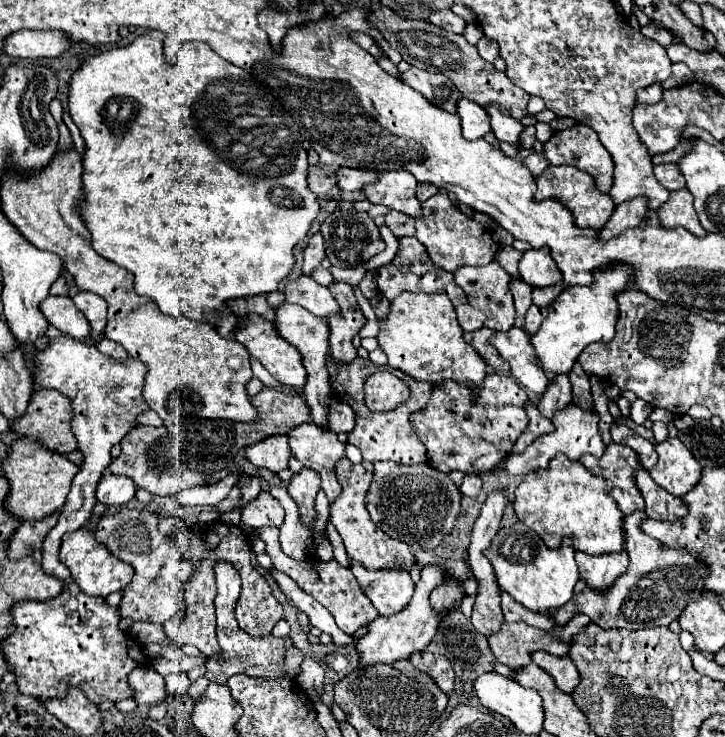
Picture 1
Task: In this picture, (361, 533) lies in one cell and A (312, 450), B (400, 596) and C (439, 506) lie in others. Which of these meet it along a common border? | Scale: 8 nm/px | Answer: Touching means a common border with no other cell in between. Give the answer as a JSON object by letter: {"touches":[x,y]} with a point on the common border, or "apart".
{"A":{"touches":[336,478]},"B":{"touches":[379,568]},"C":{"touches":[376,524]}}

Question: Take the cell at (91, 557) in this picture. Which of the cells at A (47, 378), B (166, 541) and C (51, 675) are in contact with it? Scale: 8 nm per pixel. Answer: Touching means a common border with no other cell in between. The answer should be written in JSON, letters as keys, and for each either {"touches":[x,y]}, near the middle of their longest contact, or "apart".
{"A":{"touches":[59,552]},"B":{"touches":[116,558]},"C":{"touches":[92,595]}}

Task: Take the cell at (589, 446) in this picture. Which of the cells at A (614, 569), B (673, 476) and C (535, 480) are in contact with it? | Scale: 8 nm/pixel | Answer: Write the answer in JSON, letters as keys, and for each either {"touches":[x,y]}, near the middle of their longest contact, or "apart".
{"A":"apart","B":"apart","C":{"touches":[550,459]}}

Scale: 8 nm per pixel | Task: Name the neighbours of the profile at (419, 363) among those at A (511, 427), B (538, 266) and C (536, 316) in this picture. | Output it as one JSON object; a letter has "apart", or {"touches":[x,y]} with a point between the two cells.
{"A":{"touches":[462,382]},"B":"apart","C":"apart"}

